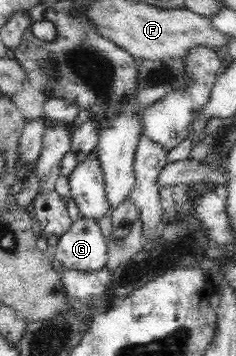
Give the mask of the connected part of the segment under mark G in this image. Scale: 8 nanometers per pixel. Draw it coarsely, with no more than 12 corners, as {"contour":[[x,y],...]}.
{"contour":[[81,218],[53,253],[63,270],[106,267],[107,242]]}

